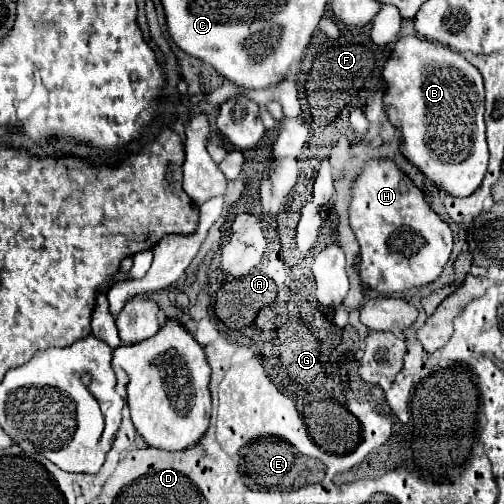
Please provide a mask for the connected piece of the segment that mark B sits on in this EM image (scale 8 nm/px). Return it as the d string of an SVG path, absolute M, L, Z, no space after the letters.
M401 36L395 42L395 50L381 72L381 80L385 86L385 114L389 122L401 132L401 154L439 190L445 190L455 198L471 196L483 182L489 160L483 122L485 92L479 70L471 66L457 50L431 40L421 40L417 36Z

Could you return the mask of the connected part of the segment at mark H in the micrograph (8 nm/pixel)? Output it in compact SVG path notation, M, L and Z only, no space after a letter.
M373 160L363 168L359 178L353 182L353 200L349 206L349 216L351 228L361 244L359 276L367 288L387 296L409 288L425 286L441 276L443 266L449 260L453 248L451 228L433 212L433 208L425 202L423 192L403 172L399 172L391 160Z

